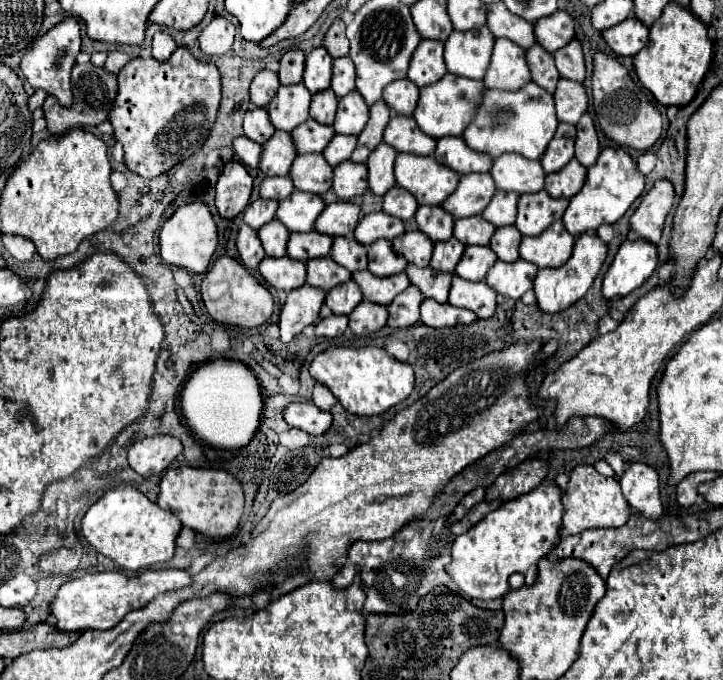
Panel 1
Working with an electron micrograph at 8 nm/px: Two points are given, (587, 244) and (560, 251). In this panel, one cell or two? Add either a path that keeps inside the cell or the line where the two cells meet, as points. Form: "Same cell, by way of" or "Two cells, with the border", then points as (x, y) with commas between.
Two cells, with the border (539, 268), (558, 269), (558, 267), (565, 265), (566, 261), (568, 261), (568, 259), (570, 259), (571, 257), (576, 239)

